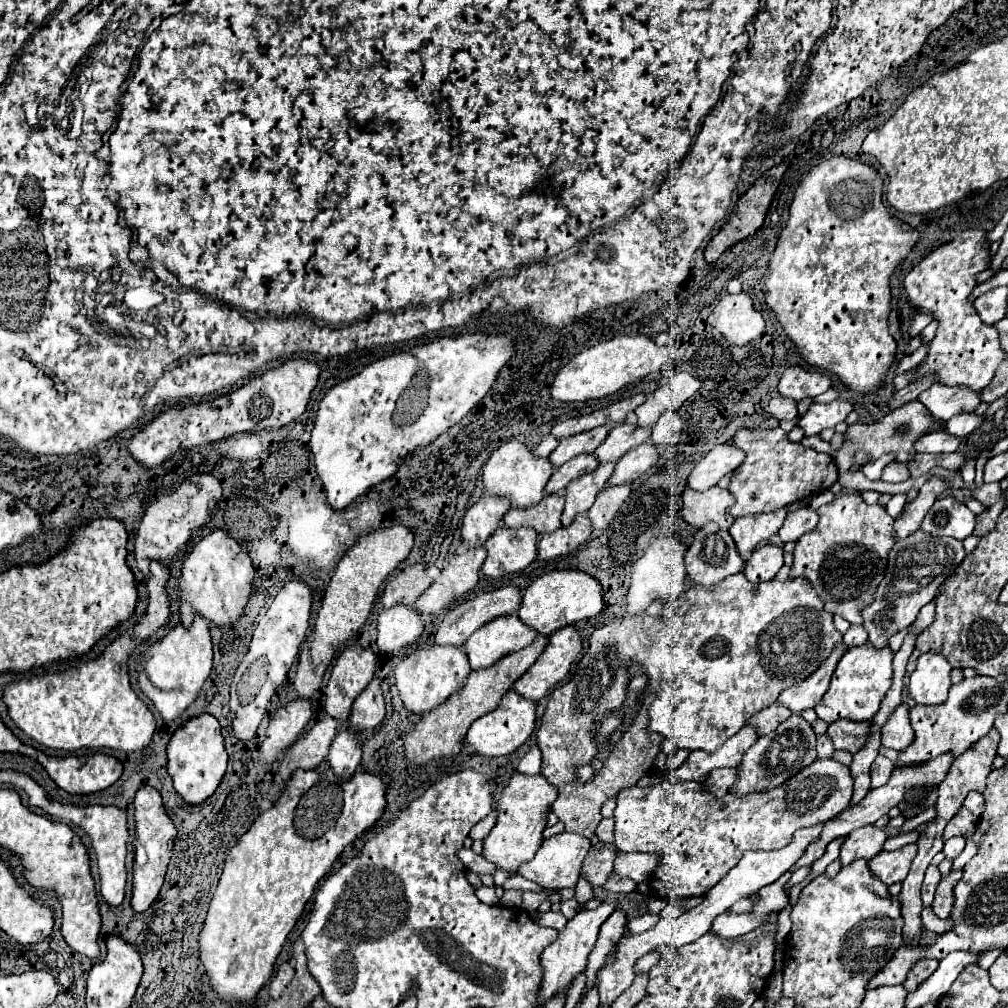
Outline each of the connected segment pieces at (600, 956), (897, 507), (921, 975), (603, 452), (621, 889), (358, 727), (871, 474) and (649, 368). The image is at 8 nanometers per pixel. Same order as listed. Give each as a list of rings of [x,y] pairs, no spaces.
[[[617,908],[617,910],[607,918],[607,922],[601,926],[599,940],[597,940],[597,944],[595,944],[595,948],[593,948],[591,956],[589,956],[589,966],[587,966],[587,970],[585,970],[585,974],[587,974],[585,992],[593,986],[595,974],[597,974],[597,970],[603,966],[603,962],[605,962],[607,954],[611,952],[611,948],[621,940],[625,922],[627,922],[627,914]]]
[[[895,494],[895,496],[885,504],[885,510],[887,510],[889,514],[893,514],[893,518],[897,518],[897,516],[901,514],[903,506],[905,506],[905,494]]]
[[[919,960],[915,966],[913,966],[913,970],[907,974],[907,978],[905,978],[905,982],[903,982],[903,986],[905,986],[905,990],[909,992],[909,990],[915,990],[925,978],[929,978],[935,970],[937,970],[937,960]]]
[[[623,422],[615,424],[605,438],[605,442],[595,450],[595,456],[601,464],[605,462],[617,462],[621,456],[625,456],[627,450],[643,444],[651,436],[651,428],[639,428],[635,424]]]
[[[615,872],[607,878],[607,882],[605,882],[605,886],[603,886],[603,890],[605,890],[605,892],[611,892],[611,894],[625,894],[625,892],[631,892],[631,890],[635,890],[635,888],[637,888],[637,886],[635,886],[633,880],[621,878],[621,876],[615,874]]]
[[[373,678],[373,682],[361,692],[353,704],[351,716],[349,716],[349,730],[361,732],[361,730],[373,730],[377,728],[385,718],[385,698],[379,686],[379,680]]]
[[[887,454],[881,456],[873,462],[866,464],[862,467],[861,471],[865,474],[868,479],[876,481],[881,478],[881,474],[885,466],[887,466],[887,464],[892,461],[894,461],[893,454]]]
[[[623,334],[579,352],[555,376],[555,382],[551,386],[551,396],[563,402],[585,402],[593,398],[603,398],[621,390],[627,384],[633,384],[635,380],[645,378],[651,372],[661,370],[665,362],[673,362],[673,352],[669,348],[665,350],[665,346],[657,346],[647,336]]]

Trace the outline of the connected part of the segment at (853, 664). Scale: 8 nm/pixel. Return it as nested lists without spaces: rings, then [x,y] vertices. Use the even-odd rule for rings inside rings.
[[[867,642],[865,646],[849,648],[841,660],[837,662],[837,668],[831,678],[831,686],[825,692],[825,698],[815,706],[815,712],[825,722],[835,722],[839,718],[855,720],[855,722],[869,722],[873,720],[875,712],[879,710],[881,700],[885,698],[887,690],[891,688],[891,668],[893,652],[889,648],[873,650],[873,646]]]

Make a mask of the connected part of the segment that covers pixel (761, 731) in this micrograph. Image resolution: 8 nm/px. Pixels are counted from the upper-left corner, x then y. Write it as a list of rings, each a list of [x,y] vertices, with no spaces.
[[[775,702],[775,704],[767,706],[765,710],[761,710],[759,714],[755,714],[753,718],[749,718],[749,726],[753,726],[759,736],[765,736],[771,730],[775,730],[779,722],[787,720],[789,716],[791,716],[791,712],[785,706],[781,706],[779,702]]]

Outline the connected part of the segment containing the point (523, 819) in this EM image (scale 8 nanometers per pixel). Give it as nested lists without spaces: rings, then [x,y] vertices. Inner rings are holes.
[[[515,772],[509,784],[503,788],[497,802],[497,824],[483,840],[483,858],[497,864],[497,868],[505,868],[517,872],[517,868],[531,860],[543,842],[543,830],[547,828],[547,814],[551,810],[553,800],[557,798],[557,786],[553,786],[545,776],[535,774],[527,776]]]

